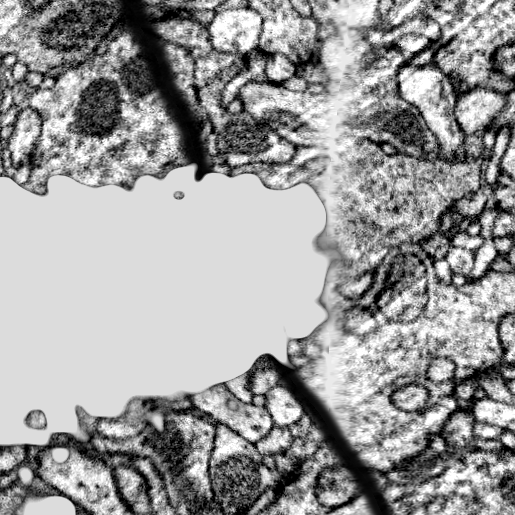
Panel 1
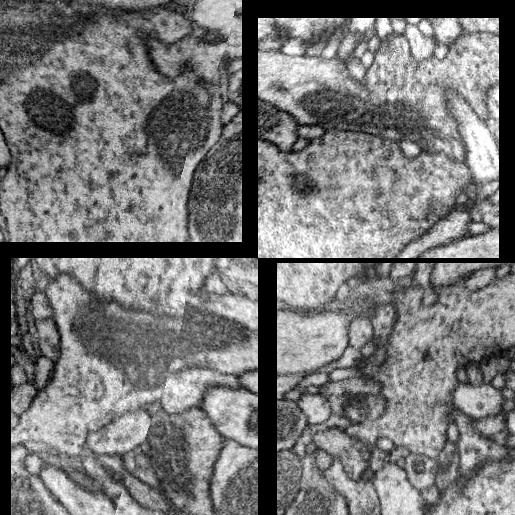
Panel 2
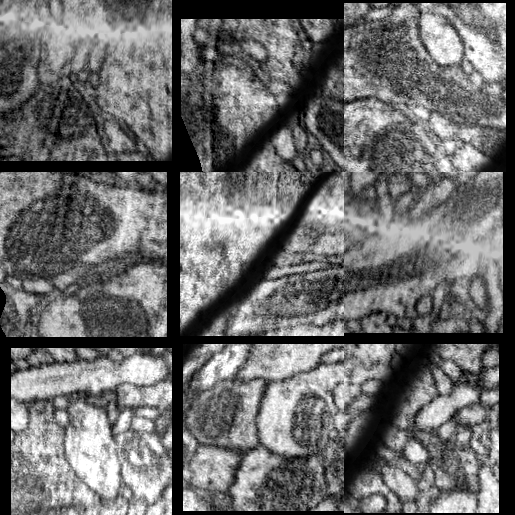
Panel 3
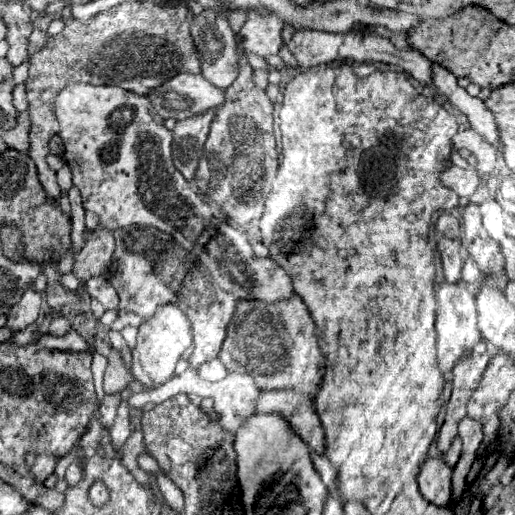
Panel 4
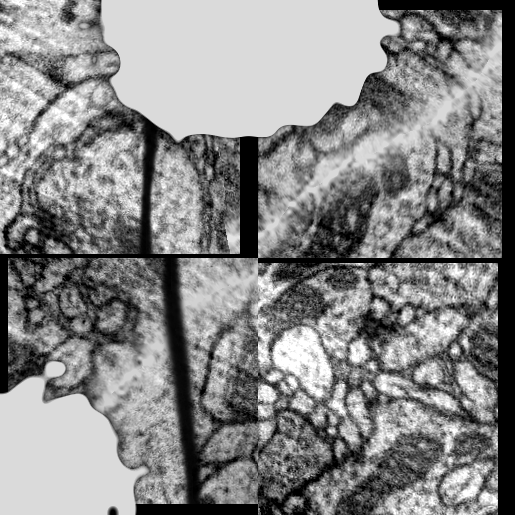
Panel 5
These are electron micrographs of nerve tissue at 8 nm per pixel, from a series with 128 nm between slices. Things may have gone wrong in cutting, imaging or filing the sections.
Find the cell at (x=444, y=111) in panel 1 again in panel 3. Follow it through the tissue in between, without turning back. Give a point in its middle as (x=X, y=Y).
(x=455, y=507)

